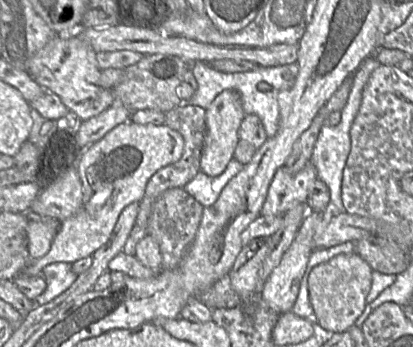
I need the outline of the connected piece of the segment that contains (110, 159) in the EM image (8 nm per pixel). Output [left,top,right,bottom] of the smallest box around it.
[21,120,183,276]

